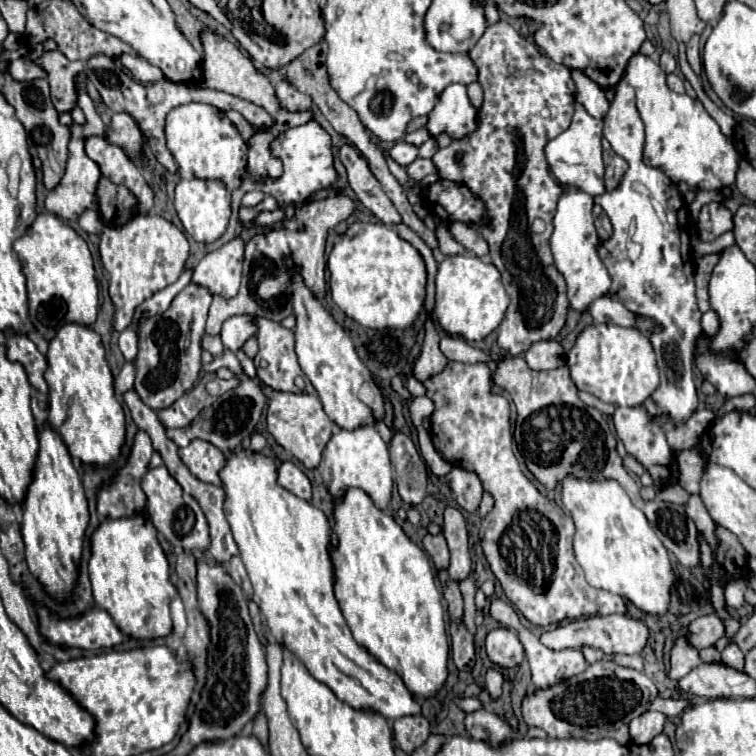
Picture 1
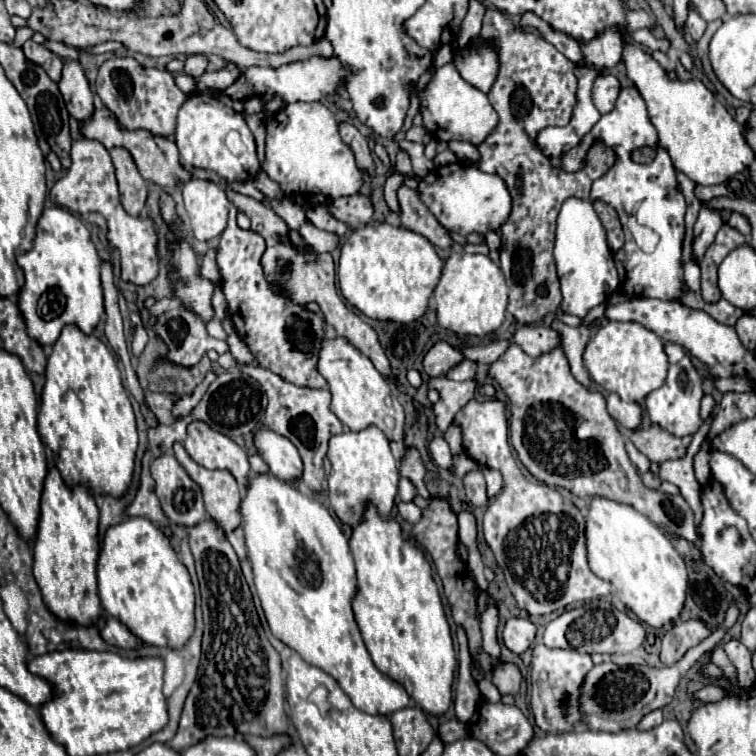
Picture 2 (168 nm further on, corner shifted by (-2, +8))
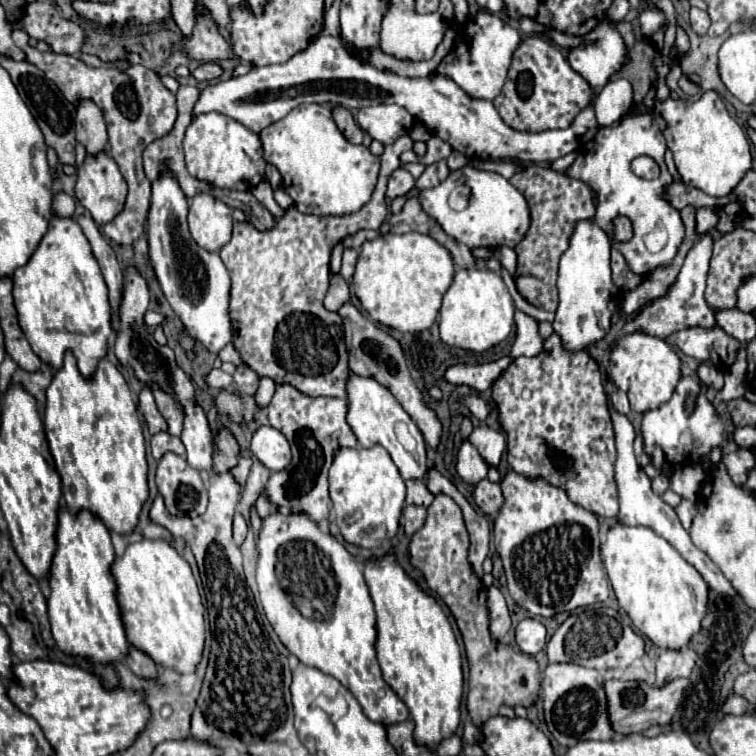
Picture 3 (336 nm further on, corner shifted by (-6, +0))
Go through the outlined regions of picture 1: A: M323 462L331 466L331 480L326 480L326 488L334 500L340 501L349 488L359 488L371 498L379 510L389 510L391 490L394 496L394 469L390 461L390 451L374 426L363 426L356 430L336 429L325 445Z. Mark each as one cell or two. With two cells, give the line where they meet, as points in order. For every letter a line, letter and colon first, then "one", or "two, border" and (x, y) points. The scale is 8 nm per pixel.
A: one

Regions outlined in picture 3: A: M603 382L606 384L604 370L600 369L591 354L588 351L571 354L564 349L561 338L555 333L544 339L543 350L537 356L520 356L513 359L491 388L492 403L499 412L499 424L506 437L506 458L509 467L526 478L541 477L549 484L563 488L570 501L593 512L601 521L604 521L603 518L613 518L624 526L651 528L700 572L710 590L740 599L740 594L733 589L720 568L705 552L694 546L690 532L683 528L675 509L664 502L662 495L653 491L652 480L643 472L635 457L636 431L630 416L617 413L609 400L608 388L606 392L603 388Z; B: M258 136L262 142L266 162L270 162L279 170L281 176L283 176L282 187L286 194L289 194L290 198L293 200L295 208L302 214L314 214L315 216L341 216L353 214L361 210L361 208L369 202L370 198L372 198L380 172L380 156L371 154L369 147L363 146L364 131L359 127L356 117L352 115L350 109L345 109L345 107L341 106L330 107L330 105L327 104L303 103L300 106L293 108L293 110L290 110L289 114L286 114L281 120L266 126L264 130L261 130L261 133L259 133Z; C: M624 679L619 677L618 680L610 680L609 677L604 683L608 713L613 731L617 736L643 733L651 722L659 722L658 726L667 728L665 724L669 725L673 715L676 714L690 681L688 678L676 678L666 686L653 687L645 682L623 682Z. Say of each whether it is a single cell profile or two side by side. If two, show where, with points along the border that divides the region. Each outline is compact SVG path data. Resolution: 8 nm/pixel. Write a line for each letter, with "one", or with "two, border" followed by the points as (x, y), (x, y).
A: two, border (609, 400), (607, 408), (612, 423), (616, 452), (613, 468), (619, 509), (616, 518)
B: two, border (332, 107), (331, 116), (336, 127), (352, 143), (362, 143)
C: one

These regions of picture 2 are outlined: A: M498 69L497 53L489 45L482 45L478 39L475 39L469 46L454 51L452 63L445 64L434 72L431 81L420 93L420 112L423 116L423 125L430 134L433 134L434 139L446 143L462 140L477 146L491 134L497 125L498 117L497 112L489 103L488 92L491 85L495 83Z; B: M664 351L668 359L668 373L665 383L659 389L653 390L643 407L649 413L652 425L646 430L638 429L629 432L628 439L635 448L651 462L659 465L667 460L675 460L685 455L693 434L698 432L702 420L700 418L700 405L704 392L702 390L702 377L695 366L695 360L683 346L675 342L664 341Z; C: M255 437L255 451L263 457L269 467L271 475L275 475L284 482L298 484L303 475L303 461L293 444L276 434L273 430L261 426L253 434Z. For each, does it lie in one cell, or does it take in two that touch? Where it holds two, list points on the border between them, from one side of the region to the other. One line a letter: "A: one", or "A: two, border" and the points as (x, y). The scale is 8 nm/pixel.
A: two, border (452, 62), (458, 73), (466, 81), (487, 94)
B: two, border (652, 425), (659, 425), (675, 436), (692, 435)
C: one

